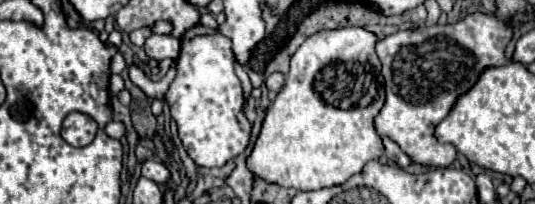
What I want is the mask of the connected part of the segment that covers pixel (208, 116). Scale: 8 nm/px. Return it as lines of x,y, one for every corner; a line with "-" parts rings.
194,25
182,35
178,75
164,99
178,125
178,137
196,165
222,167
248,147
252,125
242,111
244,97
240,79
234,73
232,43
220,31

